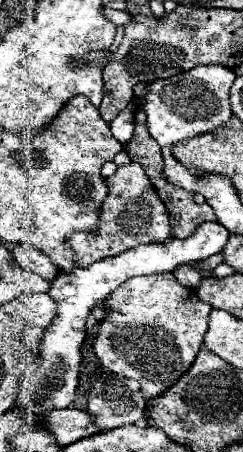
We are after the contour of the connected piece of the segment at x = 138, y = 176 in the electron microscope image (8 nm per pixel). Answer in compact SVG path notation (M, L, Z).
M138 164L120 166L116 174L106 180L106 186L108 196L100 206L100 224L96 238L86 232L74 232L66 238L76 254L74 264L78 268L88 268L102 258L118 256L120 252L136 248L140 244L160 244L170 238L168 208L164 208L164 202L160 198L156 198L156 190L152 188L152 184L148 184L148 176L144 176Z

